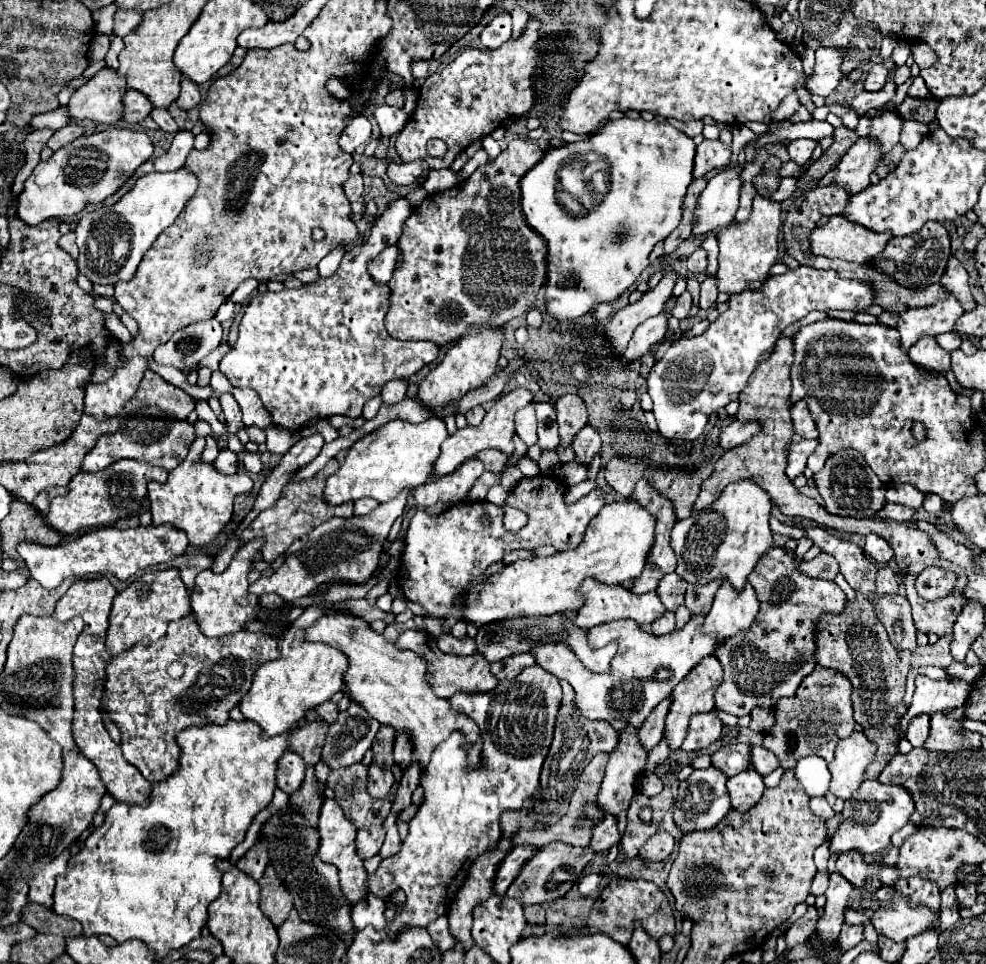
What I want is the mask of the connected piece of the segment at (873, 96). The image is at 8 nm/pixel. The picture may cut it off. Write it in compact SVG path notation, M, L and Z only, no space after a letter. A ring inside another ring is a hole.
M893 67L891 71L889 71L889 79L887 79L887 83L885 83L885 87L881 89L881 91L877 91L877 93L869 93L869 91L861 91L853 101L851 101L851 109L855 109L857 113L859 113L859 117L863 117L869 109L879 109L881 105L885 105L893 95L895 95L895 85L893 85L893 81L891 81L891 77L893 77L893 73L895 73L895 69L897 67Z

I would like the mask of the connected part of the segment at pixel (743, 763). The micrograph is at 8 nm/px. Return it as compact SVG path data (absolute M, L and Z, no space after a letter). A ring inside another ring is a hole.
M743 743L721 747L719 751L711 753L711 765L721 769L727 777L733 777L749 769L749 753L751 753L751 747Z

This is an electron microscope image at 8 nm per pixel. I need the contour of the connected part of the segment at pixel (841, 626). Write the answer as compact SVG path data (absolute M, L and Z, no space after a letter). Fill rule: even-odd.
M855 595L853 601L847 601L841 615L825 613L821 621L817 621L817 663L823 667L833 667L841 675L845 675L853 685L853 719L863 727L865 737L877 745L875 761L865 771L867 779L877 779L885 765L899 753L897 741L897 721L905 715L905 679L907 673L915 667L947 667L953 663L949 653L951 635L939 637L935 645L917 647L911 651L895 649L883 625L875 615L873 597Z

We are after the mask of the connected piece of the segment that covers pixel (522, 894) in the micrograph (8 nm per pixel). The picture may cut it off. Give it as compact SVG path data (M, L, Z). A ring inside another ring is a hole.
M561 841L545 845L529 863L525 863L519 877L511 883L507 895L513 897L515 901L521 901L521 905L543 905L561 899L575 885L581 871L595 855L597 853L593 853L589 847L573 847Z

